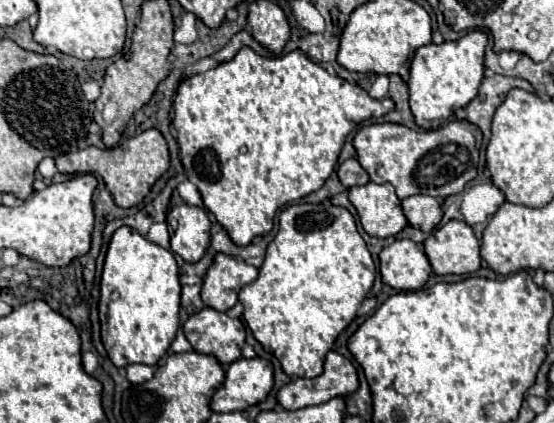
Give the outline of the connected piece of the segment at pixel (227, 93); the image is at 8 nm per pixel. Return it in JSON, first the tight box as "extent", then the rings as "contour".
{"extent":[173,46,395,246],"contour":[[[245,46],[245,48],[239,50],[239,54],[233,60],[221,62],[217,68],[207,70],[203,74],[193,74],[191,78],[185,78],[179,84],[177,96],[175,96],[175,102],[173,102],[173,110],[175,110],[173,128],[177,130],[177,142],[179,142],[179,152],[181,152],[181,162],[185,166],[185,174],[187,174],[189,182],[193,182],[199,188],[199,192],[203,196],[203,202],[205,202],[205,208],[229,232],[229,236],[233,238],[233,242],[237,246],[247,246],[255,236],[261,236],[261,234],[267,234],[267,232],[273,230],[273,216],[279,208],[283,208],[285,204],[289,204],[297,198],[303,198],[303,196],[319,190],[325,184],[325,180],[335,170],[335,164],[337,164],[337,158],[339,158],[339,152],[345,144],[347,134],[351,130],[355,130],[359,122],[369,120],[369,118],[379,118],[393,108],[395,108],[395,104],[393,104],[391,98],[381,98],[381,100],[371,98],[361,86],[349,84],[347,80],[343,80],[335,74],[329,74],[323,66],[313,62],[301,50],[293,50],[285,56],[259,56],[251,48]]]}

